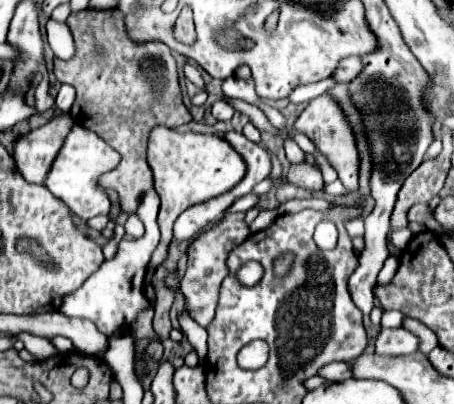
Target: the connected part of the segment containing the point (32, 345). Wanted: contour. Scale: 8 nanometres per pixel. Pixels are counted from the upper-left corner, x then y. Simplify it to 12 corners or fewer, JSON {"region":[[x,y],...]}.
{"region":[[20,333],[28,353],[36,359],[56,355],[56,347],[30,333]]}

